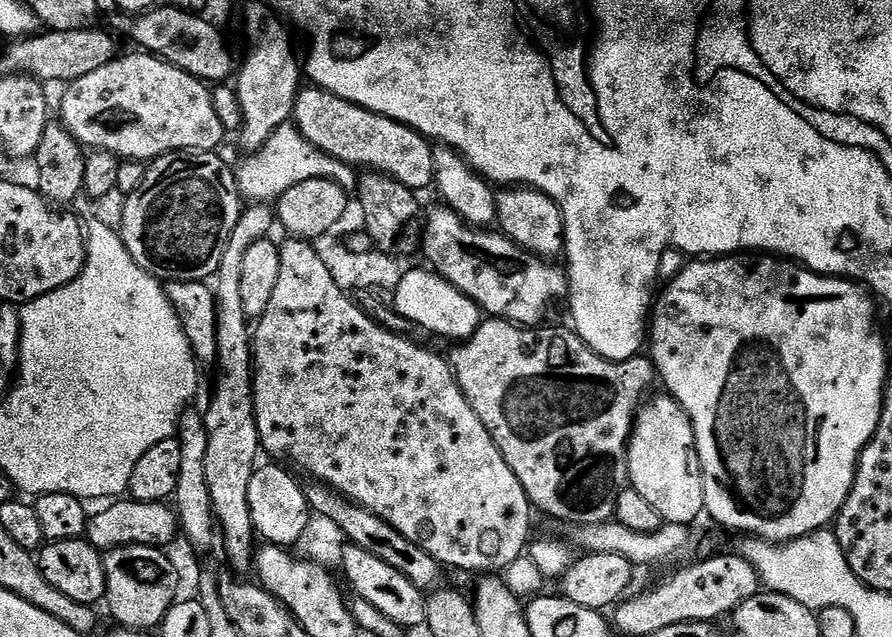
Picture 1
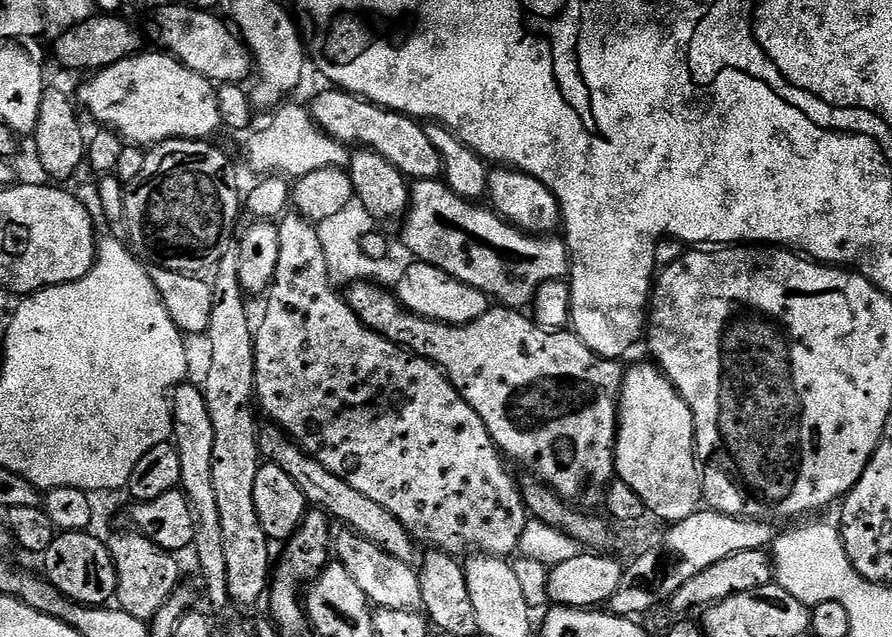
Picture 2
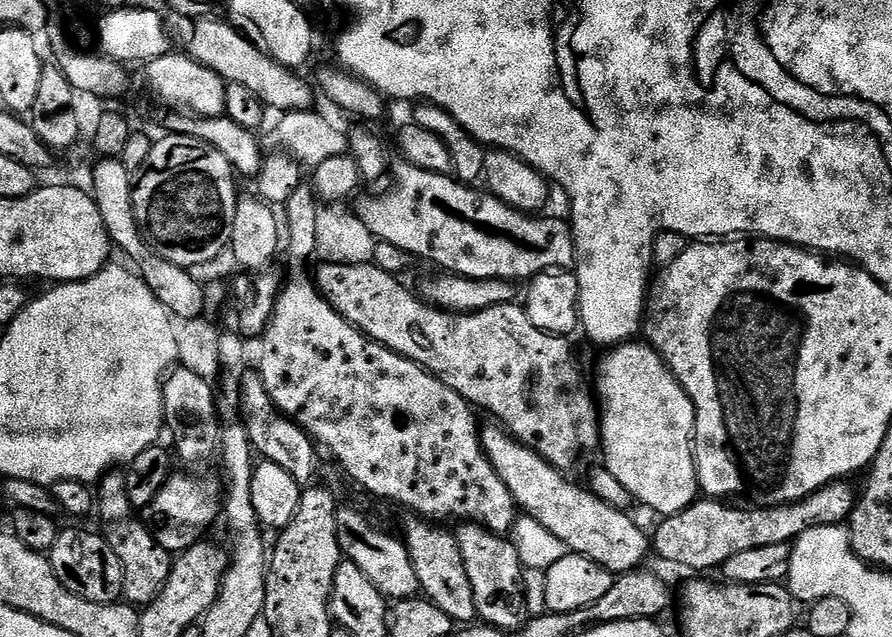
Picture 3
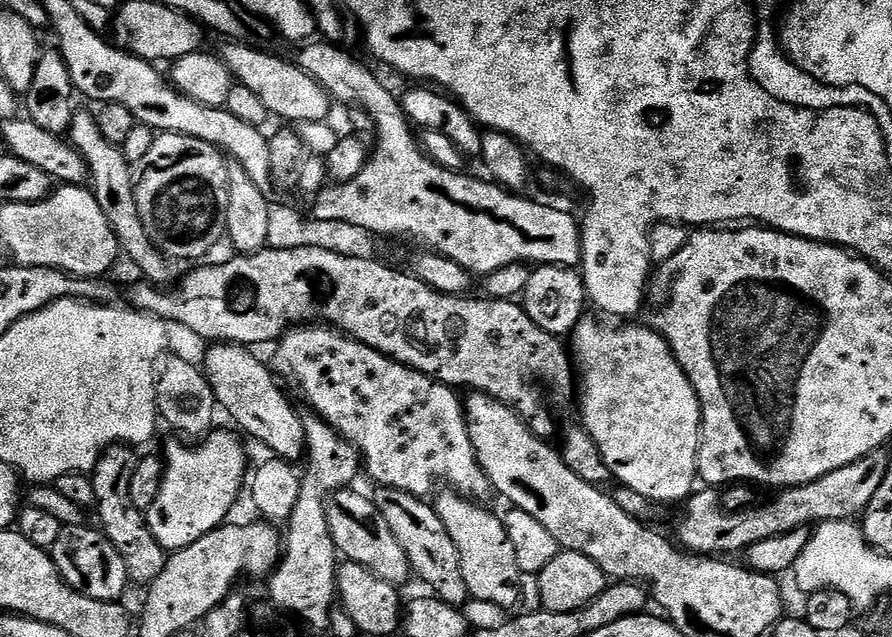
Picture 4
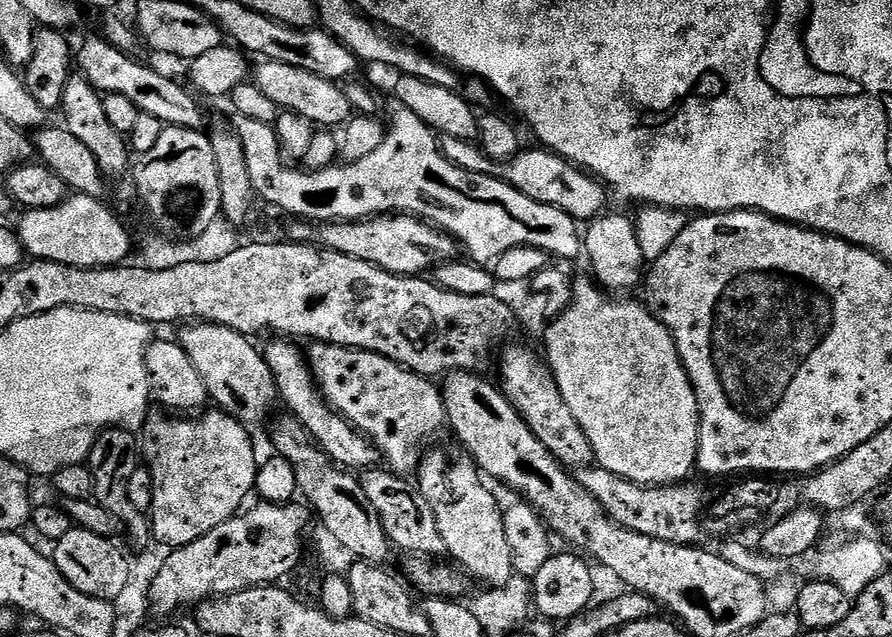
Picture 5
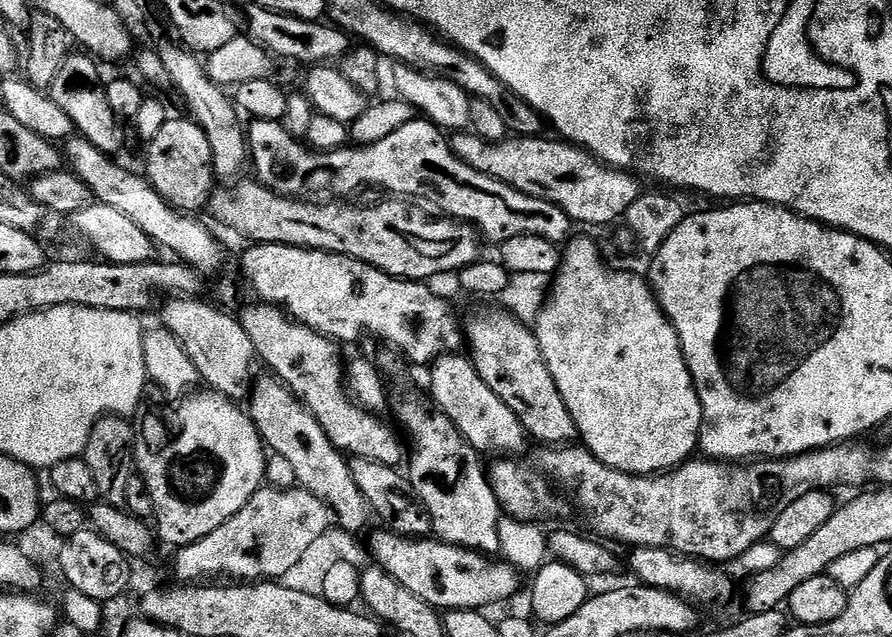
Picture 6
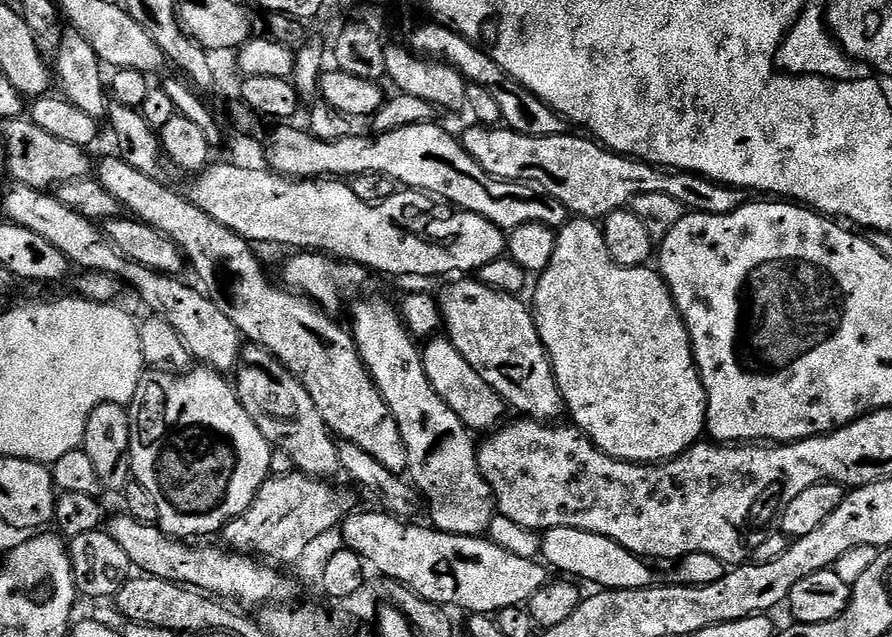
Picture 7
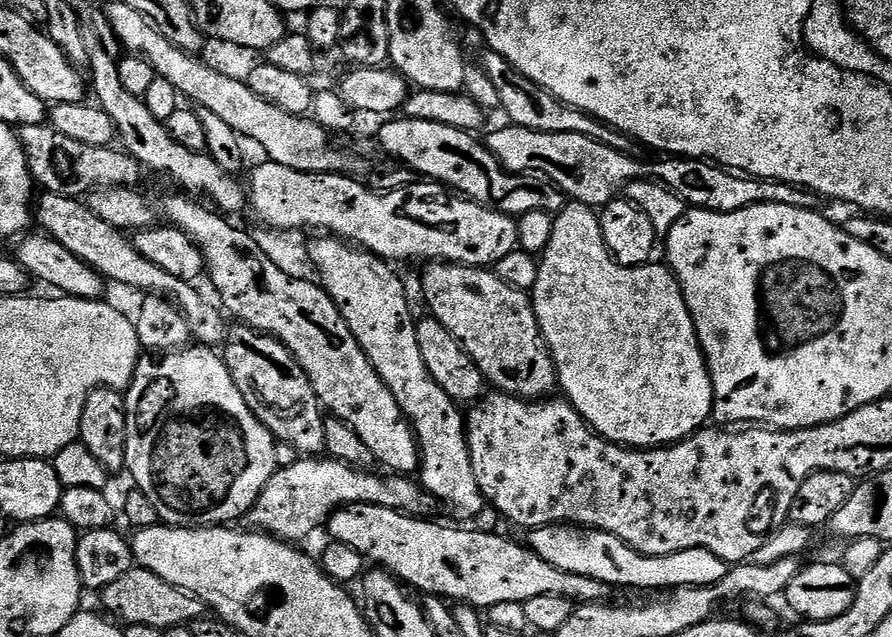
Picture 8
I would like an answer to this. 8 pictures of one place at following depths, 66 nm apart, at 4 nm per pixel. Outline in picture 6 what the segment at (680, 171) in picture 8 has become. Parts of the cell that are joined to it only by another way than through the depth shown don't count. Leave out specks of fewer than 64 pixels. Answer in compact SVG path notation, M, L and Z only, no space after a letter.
M456 130L451 133L450 143L454 154L466 166L474 166L478 174L486 174L522 194L537 196L558 206L577 225L593 224L600 228L614 223L619 216L620 219L627 217L630 206L642 195L639 175L605 164L571 142L544 139L522 136L497 142L468 130Z

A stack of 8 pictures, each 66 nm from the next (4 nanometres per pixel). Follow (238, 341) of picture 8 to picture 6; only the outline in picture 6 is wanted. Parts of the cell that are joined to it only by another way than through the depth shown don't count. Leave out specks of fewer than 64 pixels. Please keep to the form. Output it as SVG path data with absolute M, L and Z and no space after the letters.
M264 374L264 377L259 380L260 377L253 383L250 393L250 405L252 404L250 415L260 432L260 439L275 455L286 458L293 464L297 485L312 492L322 503L327 504L332 510L337 525L341 524L348 534L358 534L354 532L362 531L368 524L370 509L362 490L358 490L358 485L354 483L354 474L350 474L350 466L345 453L339 452L334 446L334 442L330 442L330 438L326 438L326 430L322 430L322 426L318 426L318 420L314 418L314 414L310 414L306 405L282 381L271 374Z

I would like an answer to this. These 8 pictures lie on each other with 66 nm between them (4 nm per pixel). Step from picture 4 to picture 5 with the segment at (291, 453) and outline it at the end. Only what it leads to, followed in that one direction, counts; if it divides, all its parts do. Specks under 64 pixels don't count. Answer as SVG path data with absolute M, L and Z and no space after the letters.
M188 322L179 329L178 343L190 354L194 370L198 370L202 382L206 382L209 401L219 411L245 426L253 426L262 423L278 404L274 374L270 374L263 351L256 349L249 337L221 324Z

